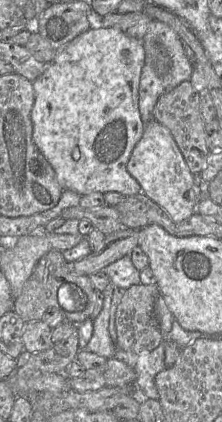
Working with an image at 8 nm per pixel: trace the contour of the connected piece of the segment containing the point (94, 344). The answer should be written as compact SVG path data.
M111 283L104 290L103 308L93 323L93 335L86 346L87 352L93 352L107 359L113 358L118 348L109 333L110 311L115 286Z

